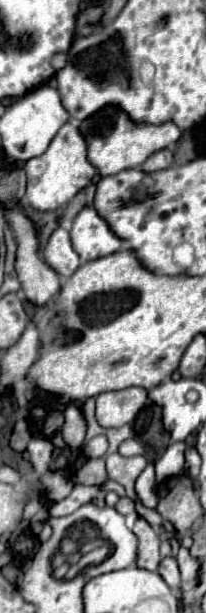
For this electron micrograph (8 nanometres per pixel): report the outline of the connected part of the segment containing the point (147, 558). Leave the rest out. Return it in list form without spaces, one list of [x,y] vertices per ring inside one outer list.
[[[141,517],[133,525],[133,533],[139,539],[139,559],[137,559],[137,565],[143,567],[143,569],[147,569],[147,571],[155,571],[159,567],[159,563],[161,563],[157,533]]]

